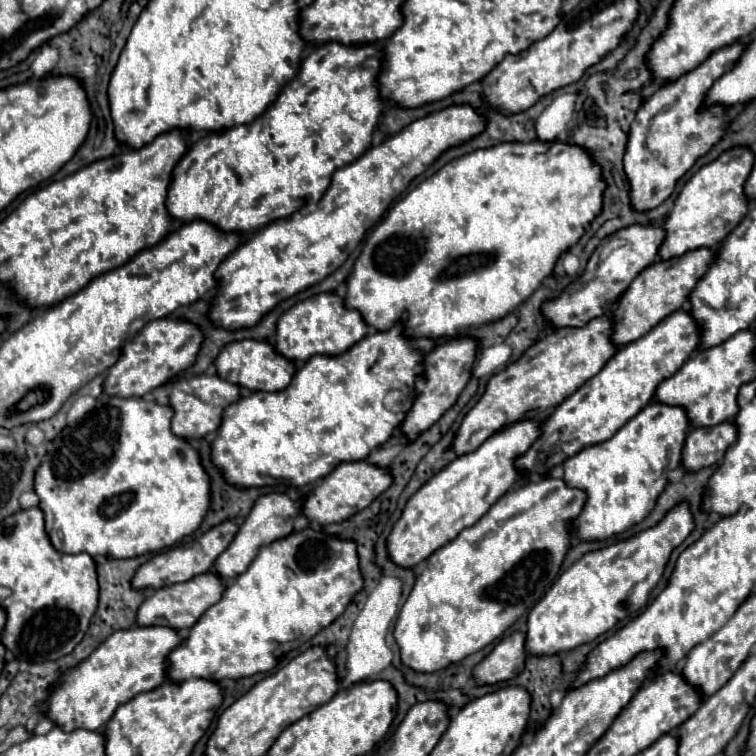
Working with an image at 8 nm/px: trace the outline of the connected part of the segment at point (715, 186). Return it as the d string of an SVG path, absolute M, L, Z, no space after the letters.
M733 147L721 153L715 161L701 167L679 193L675 207L667 215L667 237L659 249L661 259L679 257L697 247L719 249L721 241L737 227L737 221L749 211L749 197L745 195L745 181L753 169L755 153L749 147Z

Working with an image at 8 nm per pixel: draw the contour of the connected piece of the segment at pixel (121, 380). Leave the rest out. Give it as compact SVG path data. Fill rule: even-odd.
M157 319L141 329L141 333L123 347L123 357L109 369L105 393L117 397L143 397L165 385L179 371L189 369L201 351L203 331L185 319Z

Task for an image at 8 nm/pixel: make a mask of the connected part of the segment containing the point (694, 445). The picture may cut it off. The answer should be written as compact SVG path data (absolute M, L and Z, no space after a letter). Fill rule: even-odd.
M725 421L713 427L695 427L689 431L683 449L683 465L689 471L699 471L703 467L711 467L725 457L725 449L737 441L737 425L733 421Z

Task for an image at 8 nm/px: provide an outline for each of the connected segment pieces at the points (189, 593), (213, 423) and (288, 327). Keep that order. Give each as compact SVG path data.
M215 571L201 573L183 583L155 589L141 603L141 609L137 611L137 623L139 625L167 625L177 631L191 629L197 623L197 617L201 617L201 613L205 613L205 609L209 609L209 605L213 605L221 599L223 591L225 591L225 579Z
M193 375L189 379L177 379L169 395L169 405L175 411L171 431L183 439L203 439L205 435L217 431L217 425L221 425L221 413L233 405L233 401L239 401L239 395L241 387L221 379L219 375Z
M319 293L295 303L279 317L275 349L291 361L307 361L315 353L337 355L367 335L367 323L357 311L349 311L337 293Z

